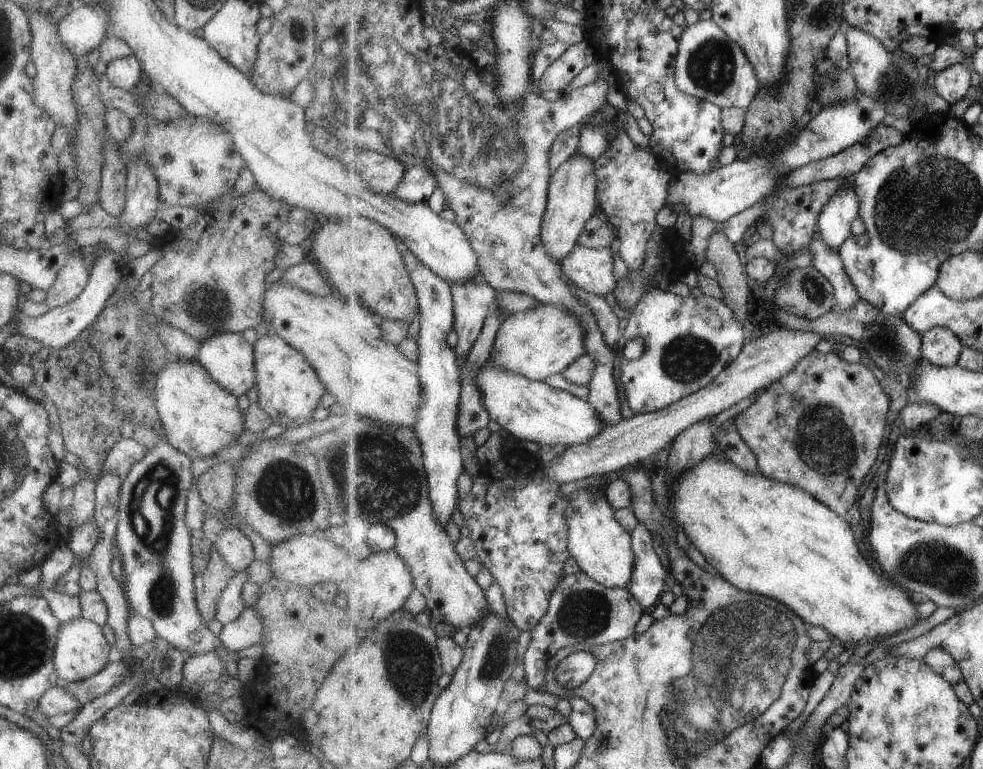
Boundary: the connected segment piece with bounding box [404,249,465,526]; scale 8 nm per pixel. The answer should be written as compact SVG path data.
M411 250L405 251L404 259L418 290L422 315L418 336L420 346L418 362L419 378L423 386L423 406L419 410L419 422L412 429L421 442L430 484L431 504L437 522L447 526L460 501L457 480L465 472L465 462L461 452L462 436L457 426L462 398L462 368L458 354L447 344L447 336L453 332L457 318L454 294L450 282L435 274L435 271L423 264Z

